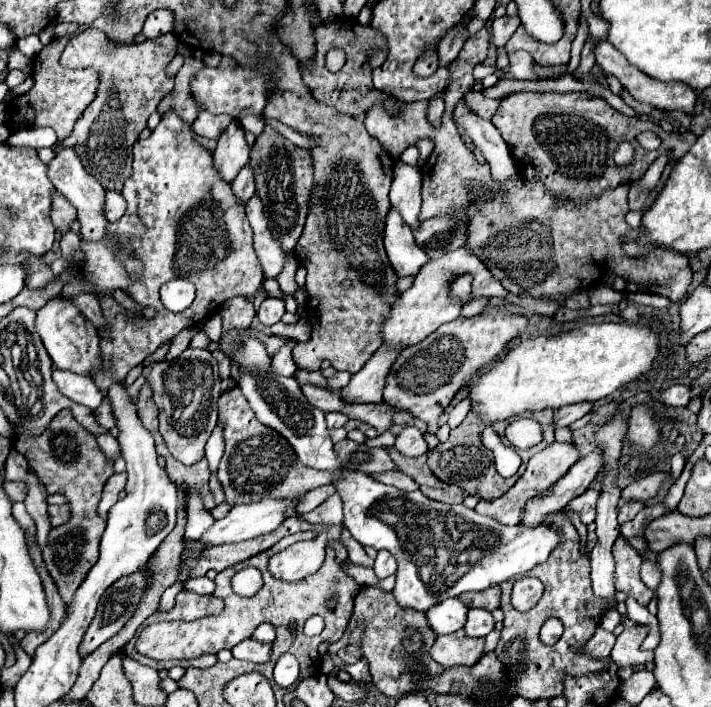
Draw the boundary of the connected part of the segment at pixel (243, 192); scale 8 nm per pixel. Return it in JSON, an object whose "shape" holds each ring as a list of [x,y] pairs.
{"shape":[[[246,166],[246,168],[242,168],[240,170],[240,174],[236,176],[236,180],[232,182],[232,192],[234,192],[234,196],[242,202],[242,204],[246,204],[252,196],[254,196],[254,176],[252,176],[252,170],[250,170],[250,166]]]}

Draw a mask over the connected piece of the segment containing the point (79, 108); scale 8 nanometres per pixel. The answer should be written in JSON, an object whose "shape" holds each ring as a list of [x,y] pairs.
{"shape":[[[72,36],[54,38],[42,52],[34,58],[34,80],[36,84],[30,92],[18,96],[10,110],[14,114],[22,114],[26,118],[26,128],[40,128],[50,126],[56,130],[58,140],[70,136],[74,122],[82,116],[86,106],[94,100],[98,88],[98,76],[92,70],[68,70],[60,66],[60,54]]]}

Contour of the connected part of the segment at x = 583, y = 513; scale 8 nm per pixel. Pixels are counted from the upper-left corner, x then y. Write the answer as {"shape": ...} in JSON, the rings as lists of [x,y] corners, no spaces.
{"shape":[[[588,488],[582,496],[578,496],[576,500],[570,502],[570,508],[580,514],[580,520],[586,526],[594,522],[594,516],[596,516],[596,500],[598,500],[598,492],[592,490],[592,488]]]}

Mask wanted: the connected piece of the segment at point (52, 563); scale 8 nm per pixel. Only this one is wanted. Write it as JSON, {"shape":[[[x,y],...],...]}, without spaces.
{"shape":[[[62,410],[52,420],[50,428],[42,436],[38,436],[38,438],[26,438],[26,436],[20,434],[18,440],[16,440],[16,448],[28,458],[32,470],[44,482],[48,494],[62,494],[68,500],[68,506],[70,506],[70,518],[68,518],[68,522],[62,524],[62,526],[52,528],[50,536],[48,536],[48,542],[42,548],[46,570],[52,576],[52,580],[54,580],[54,584],[56,584],[62,600],[68,604],[72,600],[74,592],[76,592],[76,586],[82,584],[86,572],[98,560],[98,544],[100,544],[100,538],[102,538],[102,532],[104,532],[104,526],[106,526],[106,522],[98,516],[98,502],[100,502],[100,494],[102,494],[102,488],[104,488],[106,480],[114,474],[114,462],[110,458],[106,458],[106,454],[98,448],[96,436],[90,434],[86,428],[82,428],[74,420],[74,416],[72,416],[70,410]]]}

